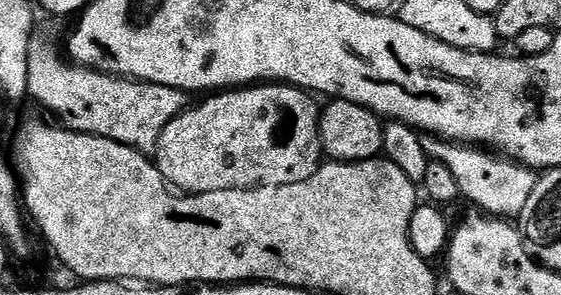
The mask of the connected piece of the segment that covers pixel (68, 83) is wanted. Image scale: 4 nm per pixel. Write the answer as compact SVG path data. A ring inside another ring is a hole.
M33 37L28 48L27 95L58 116L71 132L109 138L150 156L157 151L165 126L189 107L189 93L176 87L111 76L63 60L50 41Z

